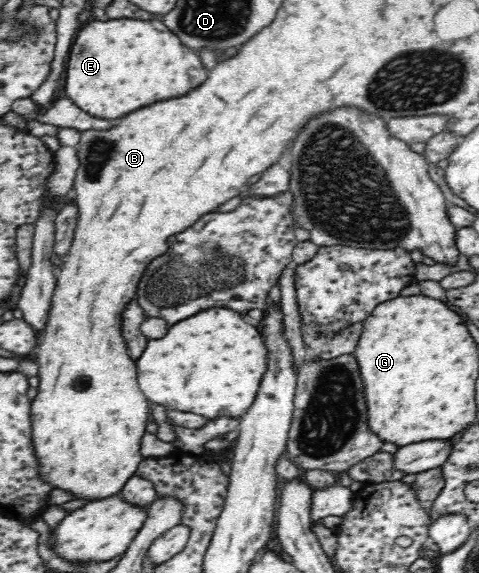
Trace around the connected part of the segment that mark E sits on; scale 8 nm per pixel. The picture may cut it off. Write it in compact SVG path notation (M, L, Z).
M110 19L89 22L76 33L68 59L65 71L66 97L81 111L97 119L125 117L141 105L185 97L201 87L201 83L207 79L207 71L201 65L199 57L183 47L183 43L159 21L147 23L139 19Z

